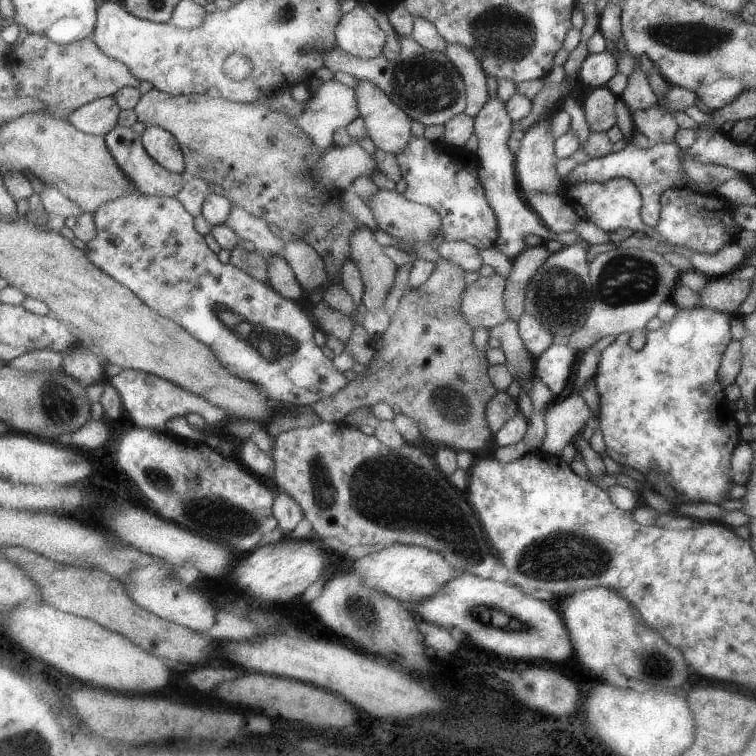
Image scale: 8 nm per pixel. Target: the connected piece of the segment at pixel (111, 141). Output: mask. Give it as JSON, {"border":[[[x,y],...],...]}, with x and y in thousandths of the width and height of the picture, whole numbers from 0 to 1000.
{"border":[[[152,167],[148,175],[139,180],[144,198],[149,204],[155,217],[169,230],[171,235],[181,243],[181,249],[189,258],[205,258],[213,261],[231,261],[245,249],[249,234],[245,230],[234,230],[218,225],[213,217],[208,217],[208,212],[202,212],[197,206],[197,201],[192,197],[188,177],[184,177],[171,168]]]}

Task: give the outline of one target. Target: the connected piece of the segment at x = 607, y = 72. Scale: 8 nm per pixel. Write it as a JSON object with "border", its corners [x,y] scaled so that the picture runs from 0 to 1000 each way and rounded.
{"border":[[[803,65],[799,69],[776,71],[765,94],[765,111],[786,118],[800,114],[800,108],[816,97],[813,73],[812,67]]]}

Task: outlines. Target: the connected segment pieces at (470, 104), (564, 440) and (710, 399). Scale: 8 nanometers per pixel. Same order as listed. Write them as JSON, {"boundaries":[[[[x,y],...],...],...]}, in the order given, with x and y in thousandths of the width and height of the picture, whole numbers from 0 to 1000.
{"boundaries":[[[[591,57],[587,71],[604,95],[610,98],[610,104],[615,111],[616,143],[614,151],[628,157],[646,127],[642,95],[631,77],[610,58]]],[[[757,515],[742,532],[728,533],[716,542],[721,563],[721,581],[713,595],[739,604],[745,590],[769,574],[774,558],[783,548],[767,524]]],[[[937,406],[896,409],[893,418],[885,426],[877,426],[869,437],[849,439],[853,443],[853,455],[851,455],[848,463],[835,463],[835,458],[832,458],[832,446],[835,442],[823,440],[813,446],[813,450],[807,452],[808,455],[792,468],[794,474],[790,479],[790,491],[784,497],[784,505],[792,522],[792,545],[795,545],[795,553],[790,553],[790,556],[792,557],[794,571],[798,577],[796,582],[800,589],[799,598],[819,614],[821,619],[827,619],[828,623],[844,635],[848,635],[851,642],[864,648],[864,651],[878,656],[890,669],[889,673],[901,669],[901,667],[927,665],[947,668],[954,661],[964,663],[962,651],[964,651],[964,643],[970,643],[970,638],[963,624],[966,622],[966,608],[970,595],[980,582],[979,562],[971,553],[968,534],[956,521],[958,513],[948,504],[948,489],[951,488],[956,466],[962,455],[967,451],[964,439],[967,419],[967,415],[950,413]]]]}

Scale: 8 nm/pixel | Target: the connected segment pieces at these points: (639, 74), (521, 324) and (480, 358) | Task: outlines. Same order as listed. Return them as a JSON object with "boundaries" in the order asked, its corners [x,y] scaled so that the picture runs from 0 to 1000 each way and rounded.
{"boundaries":[[[[843,78],[837,95],[828,102],[829,112],[819,131],[832,146],[853,146],[864,138],[870,138],[869,128],[858,115],[853,98],[845,90]]],[[[692,413],[683,426],[685,429],[687,447],[692,451],[697,467],[700,467],[704,476],[710,475],[726,460],[731,444],[708,418],[697,413]]],[[[578,341],[574,351],[573,360],[560,376],[530,392],[512,434],[488,451],[493,468],[481,484],[481,495],[464,496],[462,508],[454,516],[414,534],[414,540],[429,558],[455,560],[462,546],[472,540],[487,541],[499,532],[509,532],[524,545],[549,556],[562,582],[579,583],[602,598],[642,601],[652,593],[652,573],[642,556],[642,532],[649,529],[656,519],[644,499],[648,483],[642,466],[624,455],[626,435],[615,426],[607,409],[610,389],[616,378],[612,357],[591,341]]]]}

